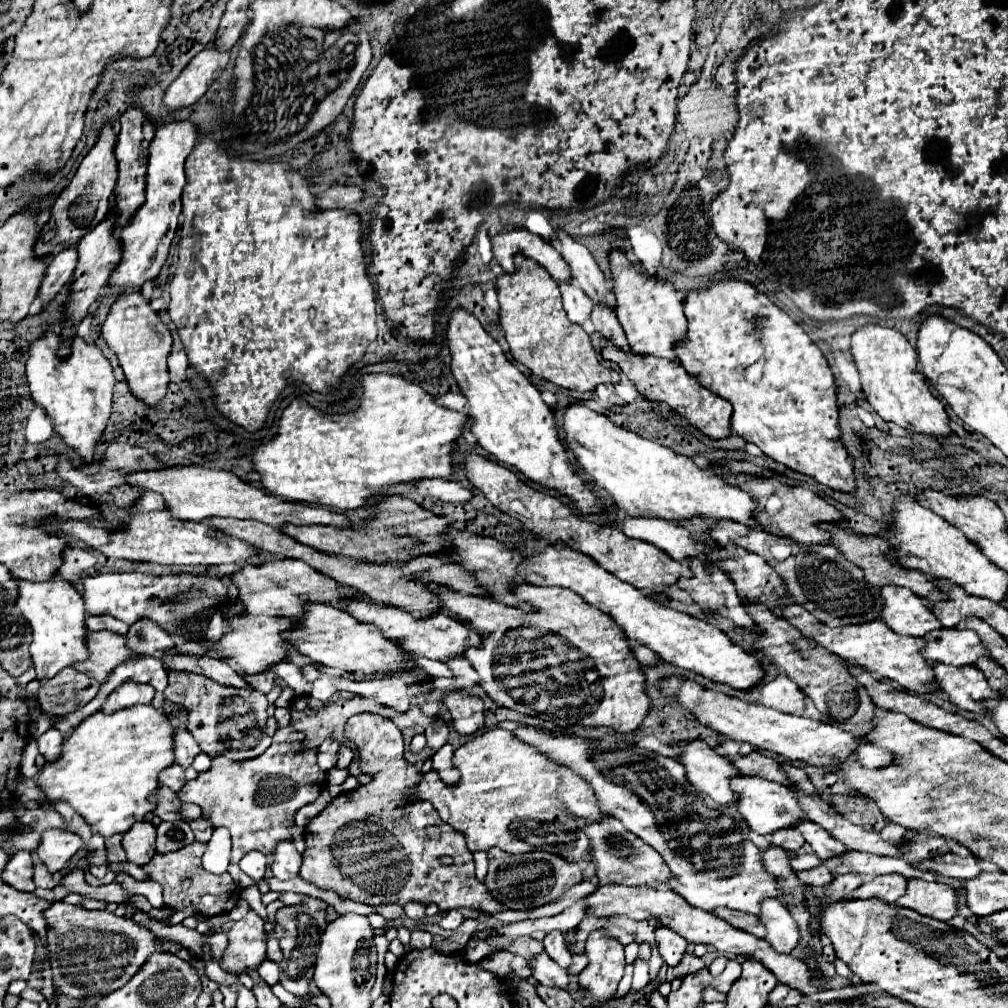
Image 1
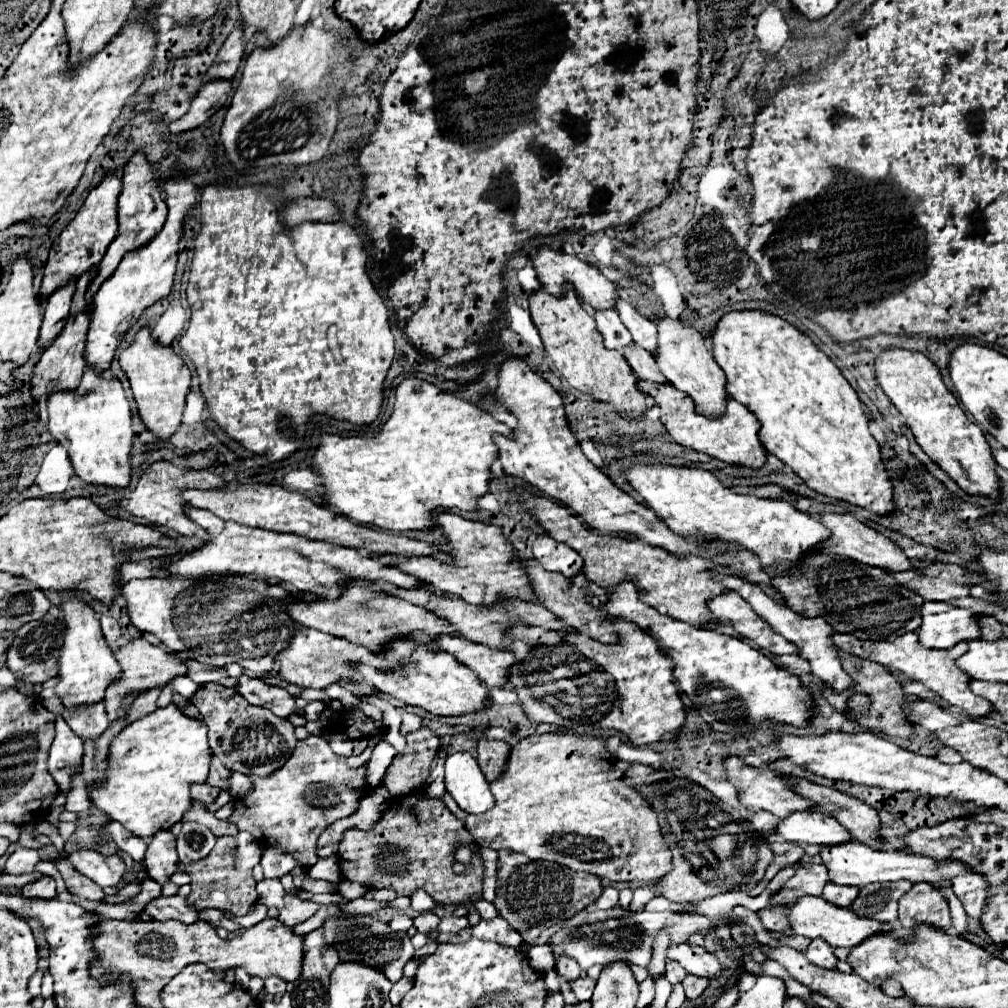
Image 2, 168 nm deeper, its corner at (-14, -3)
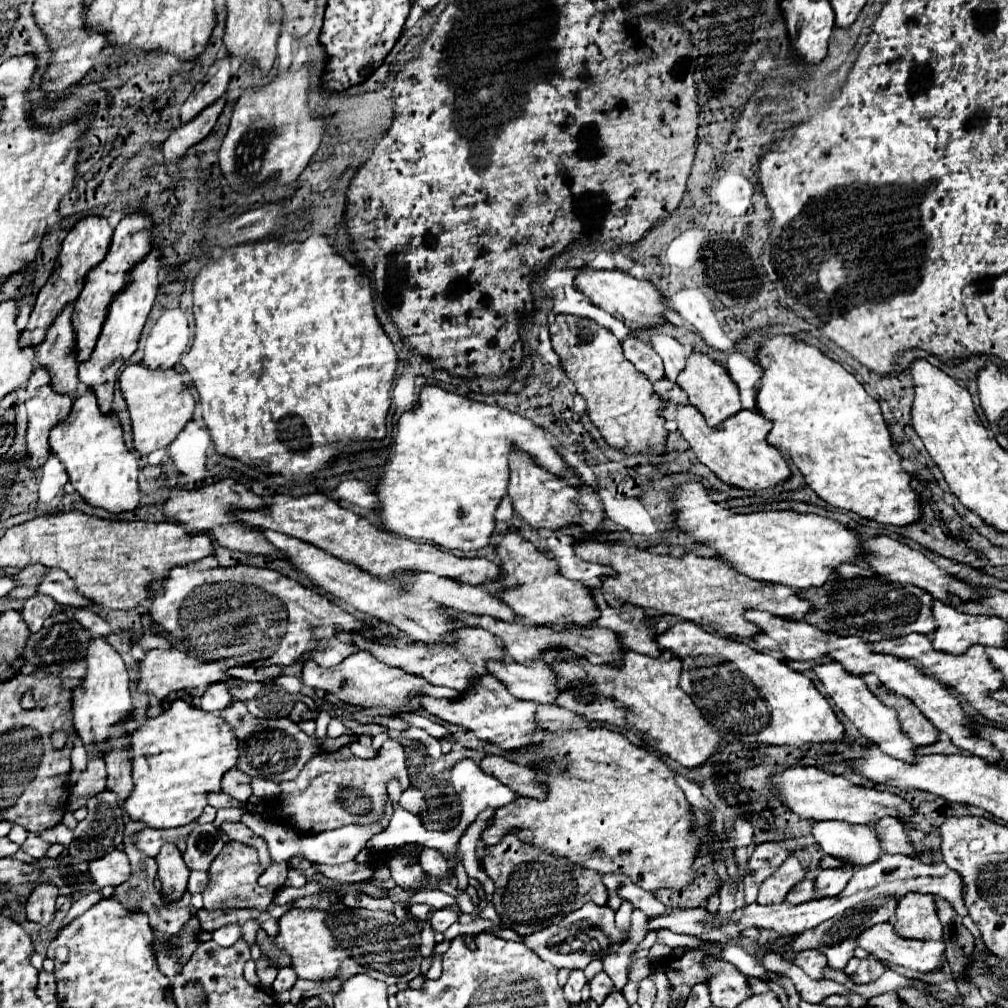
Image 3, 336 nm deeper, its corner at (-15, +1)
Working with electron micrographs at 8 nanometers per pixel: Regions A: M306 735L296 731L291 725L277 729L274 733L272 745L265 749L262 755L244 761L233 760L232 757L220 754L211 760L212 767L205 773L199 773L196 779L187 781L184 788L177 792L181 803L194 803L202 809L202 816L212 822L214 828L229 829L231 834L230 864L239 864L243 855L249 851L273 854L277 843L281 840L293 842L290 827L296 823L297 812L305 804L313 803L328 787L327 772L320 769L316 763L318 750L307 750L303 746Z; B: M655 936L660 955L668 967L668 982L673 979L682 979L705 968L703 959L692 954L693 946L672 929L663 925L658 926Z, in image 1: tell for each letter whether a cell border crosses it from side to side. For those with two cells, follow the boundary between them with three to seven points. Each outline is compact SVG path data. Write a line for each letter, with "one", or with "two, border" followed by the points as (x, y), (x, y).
A: one
B: two, border (690, 945), (681, 960), (675, 966), (668, 968)

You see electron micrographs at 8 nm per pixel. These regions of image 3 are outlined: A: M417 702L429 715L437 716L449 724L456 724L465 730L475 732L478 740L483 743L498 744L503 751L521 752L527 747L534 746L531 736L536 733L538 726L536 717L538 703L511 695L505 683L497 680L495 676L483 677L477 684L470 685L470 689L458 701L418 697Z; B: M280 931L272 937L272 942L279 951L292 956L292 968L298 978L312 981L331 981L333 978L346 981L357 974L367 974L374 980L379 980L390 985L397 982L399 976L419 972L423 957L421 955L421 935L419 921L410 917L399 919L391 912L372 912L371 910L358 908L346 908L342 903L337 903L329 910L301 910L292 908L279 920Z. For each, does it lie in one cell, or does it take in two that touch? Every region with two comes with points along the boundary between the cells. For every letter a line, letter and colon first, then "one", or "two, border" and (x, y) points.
A: one
B: one

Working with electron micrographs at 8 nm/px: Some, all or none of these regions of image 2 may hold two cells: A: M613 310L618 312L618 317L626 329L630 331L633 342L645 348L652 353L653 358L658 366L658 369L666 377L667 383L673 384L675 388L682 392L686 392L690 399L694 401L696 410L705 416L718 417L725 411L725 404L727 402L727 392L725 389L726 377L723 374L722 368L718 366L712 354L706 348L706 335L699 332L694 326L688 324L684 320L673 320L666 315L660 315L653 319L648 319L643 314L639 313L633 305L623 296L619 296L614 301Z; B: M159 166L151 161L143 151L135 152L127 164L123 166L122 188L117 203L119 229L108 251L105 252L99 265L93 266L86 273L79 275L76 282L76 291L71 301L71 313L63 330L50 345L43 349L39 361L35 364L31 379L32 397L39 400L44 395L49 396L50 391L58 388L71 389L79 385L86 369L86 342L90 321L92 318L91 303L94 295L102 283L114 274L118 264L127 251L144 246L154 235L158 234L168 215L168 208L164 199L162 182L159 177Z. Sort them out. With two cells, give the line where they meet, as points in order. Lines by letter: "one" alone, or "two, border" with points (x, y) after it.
A: two, border (651, 319), (656, 331), (654, 354)
B: two, border (99, 265), (97, 273), (87, 288), (86, 301), (89, 304)

